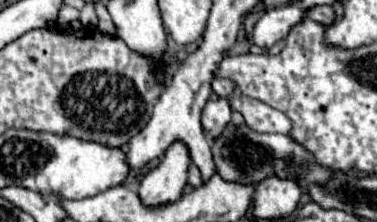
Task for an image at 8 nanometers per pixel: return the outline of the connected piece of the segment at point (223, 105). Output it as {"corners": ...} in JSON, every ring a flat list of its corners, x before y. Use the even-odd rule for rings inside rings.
{"corners":[[219,97,217,101,207,101,205,109,203,109,203,129,211,135,217,137,217,133,221,133,221,129,231,121,231,105,227,97]]}

